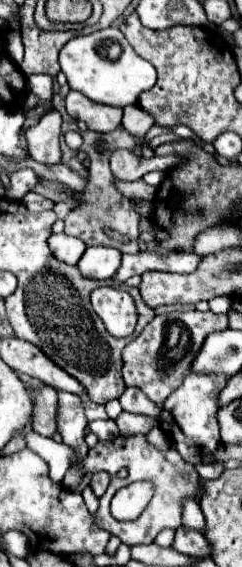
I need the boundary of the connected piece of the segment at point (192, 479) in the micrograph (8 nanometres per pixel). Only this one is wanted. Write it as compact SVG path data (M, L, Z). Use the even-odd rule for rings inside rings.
M119 435L115 441L97 443L95 447L89 449L87 457L81 459L81 471L83 471L83 475L91 475L91 473L97 473L97 471L107 471L111 475L111 483L109 483L105 495L101 497L101 505L99 505L99 511L95 513L95 521L97 521L97 525L101 525L101 529L119 537L129 547L141 545L141 543L153 543L155 537L163 529L179 529L181 527L181 499L183 497L195 497L197 491L199 491L199 485L201 485L199 475L197 475L197 471L191 463L183 461L183 457L173 447L167 449L167 451L153 447L145 439L145 435L129 435L129 437ZM121 467L129 469L127 479L117 477L117 471ZM141 480L149 481L153 485L153 491L155 491L149 505L145 507L145 511L133 521L113 519L111 513L109 513L109 503L111 503L115 493L121 487Z

